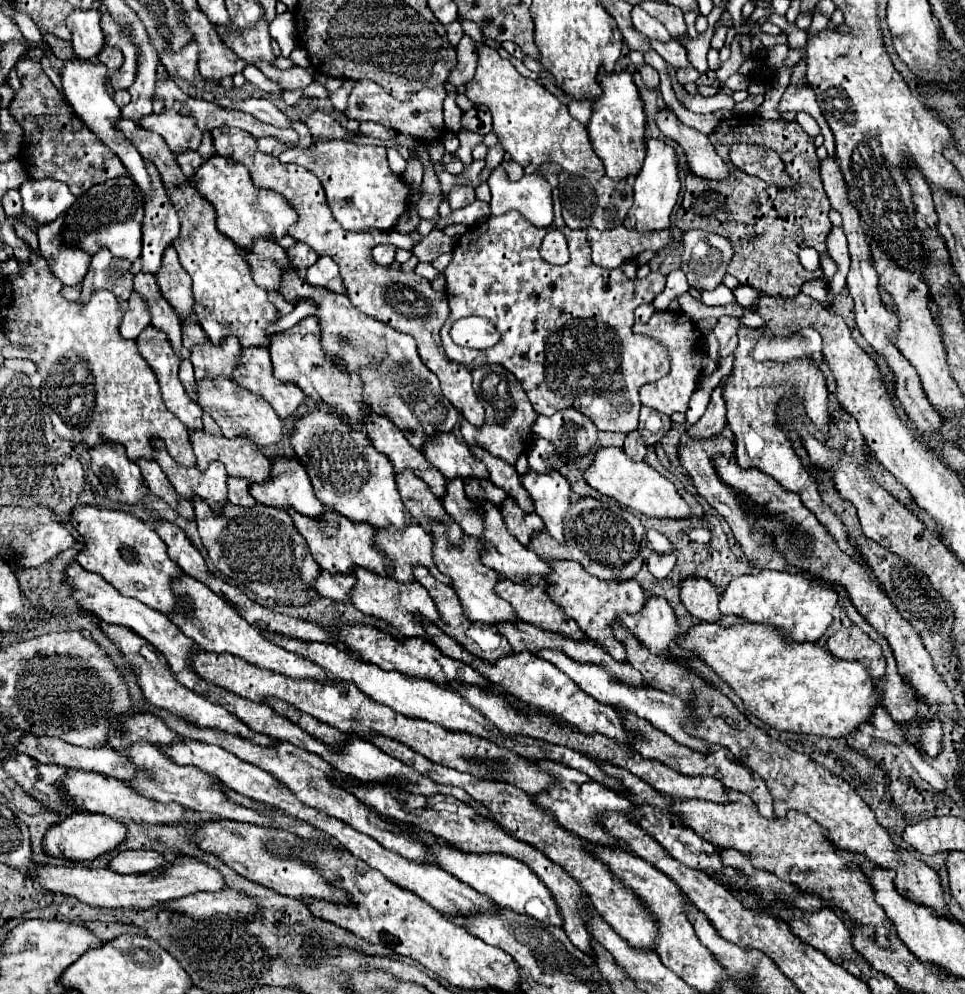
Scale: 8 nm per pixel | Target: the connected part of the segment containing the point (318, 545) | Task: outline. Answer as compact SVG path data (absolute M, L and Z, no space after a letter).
M289 511L289 515L293 519L293 525L305 539L313 559L317 561L317 565L323 571L353 573L353 565L357 565L357 567L365 567L377 575L391 577L385 555L373 547L373 531L375 529L369 527L369 523L353 523L351 519L345 519L333 511L327 511L325 515L321 515L321 519L309 519L295 511Z

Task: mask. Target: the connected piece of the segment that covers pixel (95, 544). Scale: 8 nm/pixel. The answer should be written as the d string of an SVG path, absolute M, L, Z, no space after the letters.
M93 505L73 507L71 523L85 541L83 551L77 555L77 563L85 571L101 575L107 583L113 583L121 595L135 597L165 615L175 607L171 581L181 577L181 569L167 557L163 539L147 523L139 521L131 513L99 509Z

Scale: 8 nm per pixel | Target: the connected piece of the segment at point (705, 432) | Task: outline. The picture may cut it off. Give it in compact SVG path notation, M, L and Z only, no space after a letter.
M721 385L713 391L711 403L703 417L689 429L689 439L709 439L709 435L721 435L725 427L725 401L721 395Z

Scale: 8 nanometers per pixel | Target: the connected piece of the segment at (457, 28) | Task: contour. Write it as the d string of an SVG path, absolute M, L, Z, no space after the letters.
M453 21L449 25L445 25L445 31L447 31L447 39L451 41L453 47L457 47L459 39L463 37L463 29L461 29L461 23L459 21Z

